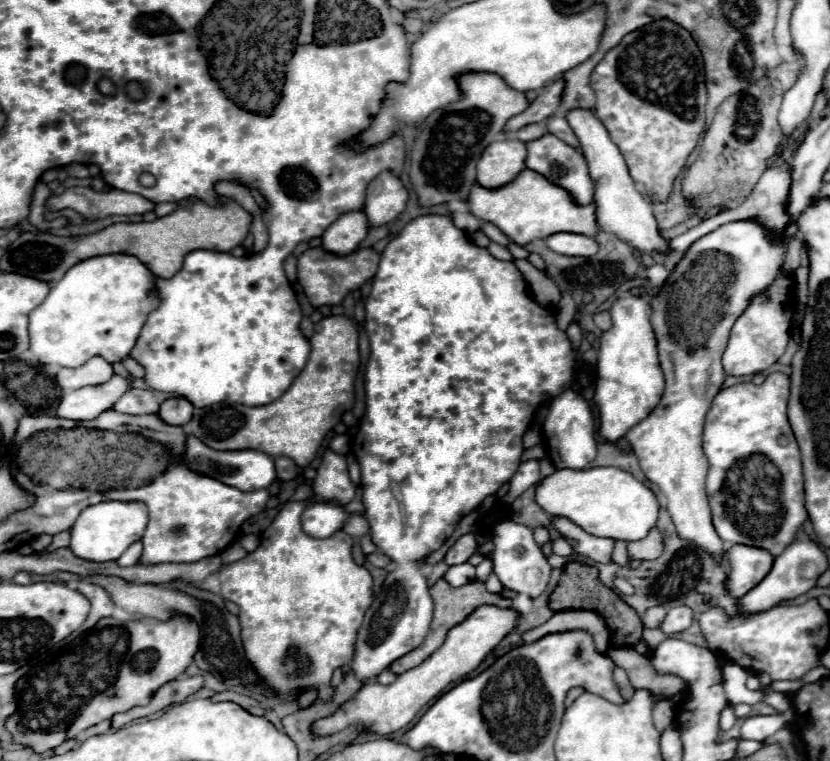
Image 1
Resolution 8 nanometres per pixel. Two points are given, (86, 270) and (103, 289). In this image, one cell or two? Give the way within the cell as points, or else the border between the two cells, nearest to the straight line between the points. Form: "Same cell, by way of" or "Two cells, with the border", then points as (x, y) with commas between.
Same cell, by way of (90, 284)

